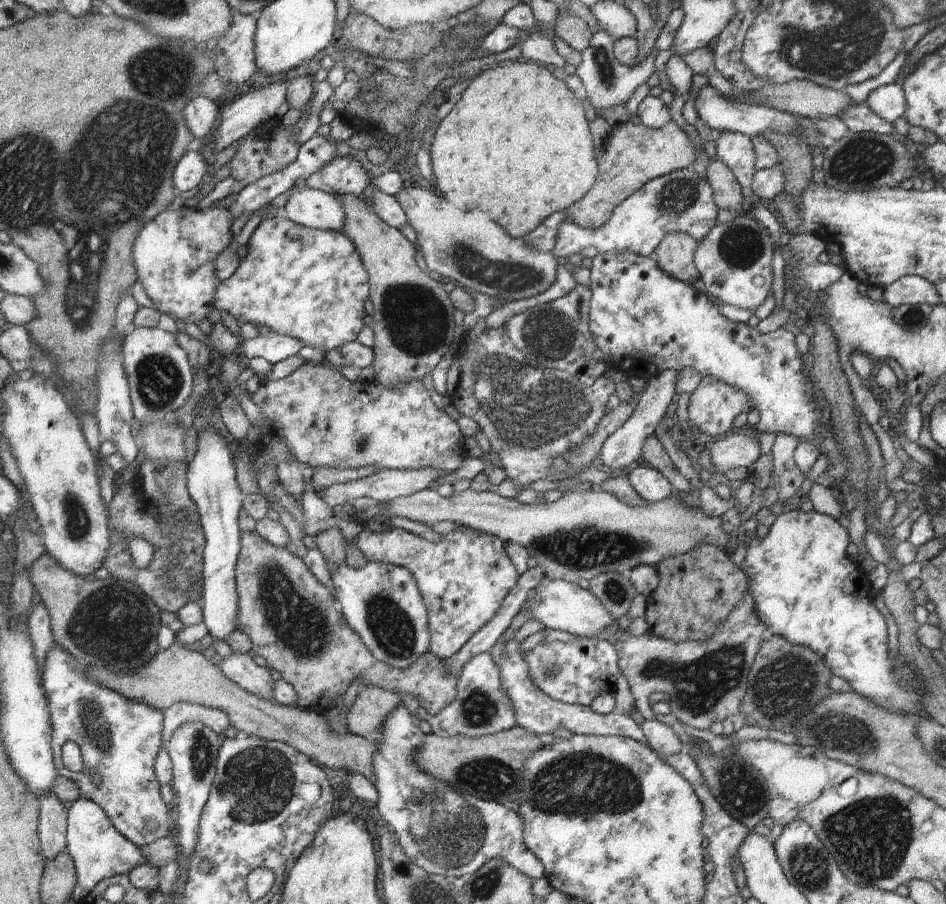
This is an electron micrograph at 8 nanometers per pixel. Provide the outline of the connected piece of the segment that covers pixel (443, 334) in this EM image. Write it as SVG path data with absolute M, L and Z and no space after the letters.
M338 196L344 209L344 224L342 233L346 235L356 247L360 260L369 276L369 299L374 306L372 314L372 330L375 341L372 352L374 362L373 381L384 388L398 388L404 386L410 380L422 381L426 375L431 374L436 364L442 360L442 356L449 352L452 340L454 340L454 305L450 301L449 294L440 281L435 281L433 276L421 265L418 249L399 230L380 220L372 208L367 204L363 196Z

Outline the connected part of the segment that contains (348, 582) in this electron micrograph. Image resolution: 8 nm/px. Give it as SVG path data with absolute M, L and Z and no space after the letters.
M367 562L364 568L354 570L346 563L331 574L335 599L348 626L360 636L370 654L398 670L406 670L420 656L429 652L431 639L426 608L420 598L414 576L393 564Z

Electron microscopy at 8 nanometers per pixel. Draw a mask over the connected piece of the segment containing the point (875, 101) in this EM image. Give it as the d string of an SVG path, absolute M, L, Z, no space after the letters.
M899 82L889 83L871 91L866 106L886 122L893 123L906 112L906 97Z

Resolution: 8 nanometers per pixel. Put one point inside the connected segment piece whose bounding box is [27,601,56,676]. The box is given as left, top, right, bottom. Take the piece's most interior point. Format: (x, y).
(39, 629)

